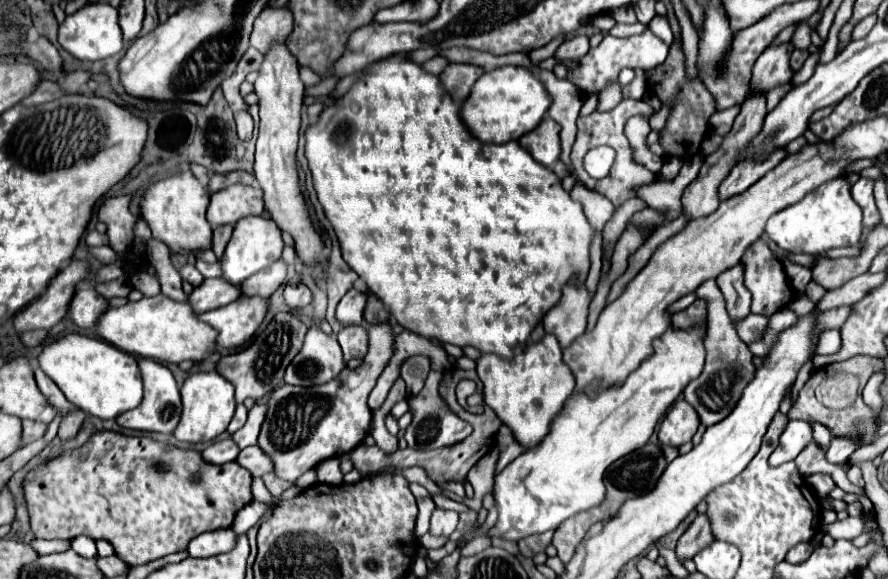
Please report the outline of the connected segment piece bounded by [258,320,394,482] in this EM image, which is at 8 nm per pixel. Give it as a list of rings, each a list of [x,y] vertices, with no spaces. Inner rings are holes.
[[[390,320],[368,328],[368,354],[356,370],[342,370],[328,384],[318,386],[280,386],[268,398],[268,412],[258,436],[258,446],[272,460],[274,474],[294,482],[318,462],[354,450],[370,430],[372,410],[366,400],[378,376],[394,356],[394,334]]]

